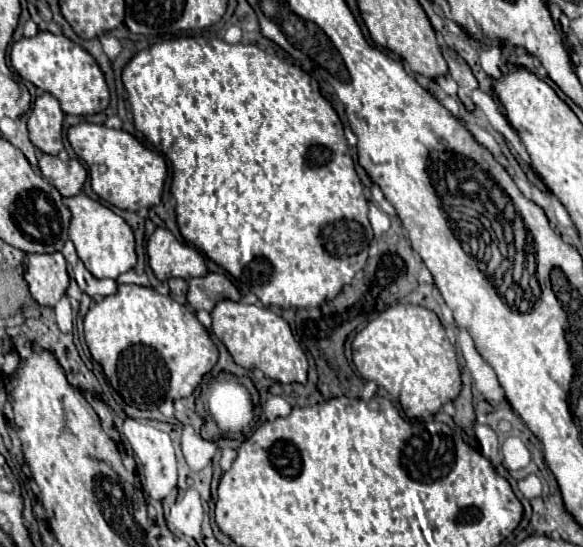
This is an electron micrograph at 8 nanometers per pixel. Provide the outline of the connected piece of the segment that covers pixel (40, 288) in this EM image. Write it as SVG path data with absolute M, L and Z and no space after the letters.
M59 251L51 255L31 253L27 255L25 263L27 263L25 279L29 283L31 297L39 305L53 309L55 303L69 289L69 273L65 257Z

